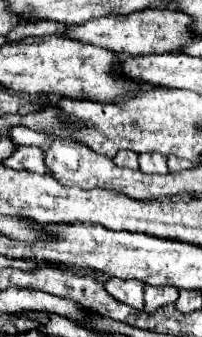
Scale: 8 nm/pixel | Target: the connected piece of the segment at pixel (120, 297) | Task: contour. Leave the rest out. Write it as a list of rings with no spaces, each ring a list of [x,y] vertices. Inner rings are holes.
[[[110,278],[104,286],[118,302],[128,304],[130,308],[134,308],[138,312],[144,310],[144,286],[142,286],[142,282],[126,282],[120,278]]]

